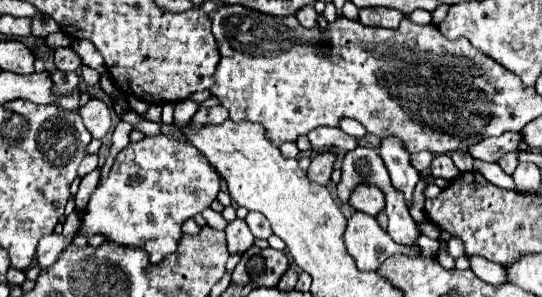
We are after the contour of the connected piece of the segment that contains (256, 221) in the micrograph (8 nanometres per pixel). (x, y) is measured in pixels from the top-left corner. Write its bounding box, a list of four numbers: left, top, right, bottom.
[246,212,272,240]

